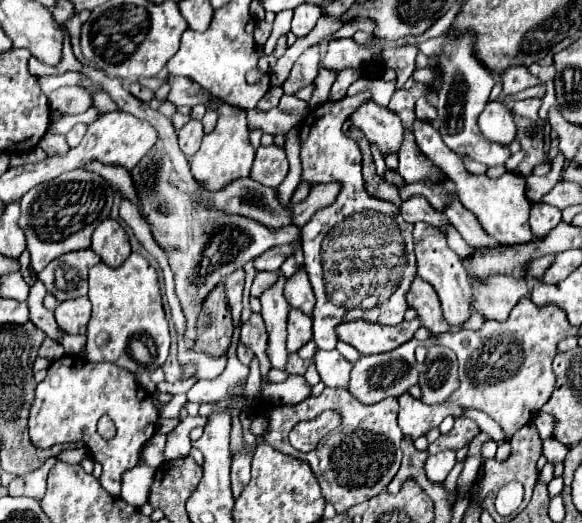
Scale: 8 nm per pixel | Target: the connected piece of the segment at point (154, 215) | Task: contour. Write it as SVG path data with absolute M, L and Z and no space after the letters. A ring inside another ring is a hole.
M65 30L63 60L59 60L59 64L55 64L55 68L47 68L47 64L41 64L41 60L35 60L35 56L31 56L29 72L33 76L59 76L59 74L65 74L67 70L83 72L89 80L95 80L95 84L99 84L99 88L111 96L111 100L117 104L119 110L147 120L159 132L157 144L131 170L131 176L135 180L135 188L141 198L141 214L147 216L149 222L153 224L155 240L165 250L169 250L167 256L169 256L169 266L175 274L175 290L181 300L181 308L187 316L185 340L191 346L195 342L195 320L197 320L197 314L201 312L201 304L203 304L203 298L207 296L207 292L211 292L211 288L215 288L215 284L219 284L225 276L229 276L237 268L243 268L249 260L257 258L265 250L269 250L273 246L281 246L281 244L291 244L293 240L297 240L301 228L285 226L279 230L271 230L271 228L265 228L263 224L243 218L243 216L227 216L227 214L221 214L215 210L207 210L203 206L195 206L191 202L191 196L197 190L195 178L191 176L187 158L183 156L183 152L177 146L177 132L173 128L173 122L167 116L163 116L161 112L157 112L155 108L151 108L147 102L141 102L139 98L129 94L127 88L123 88L119 78L107 78L101 70L83 66L73 56L71 44L69 44L69 34Z

